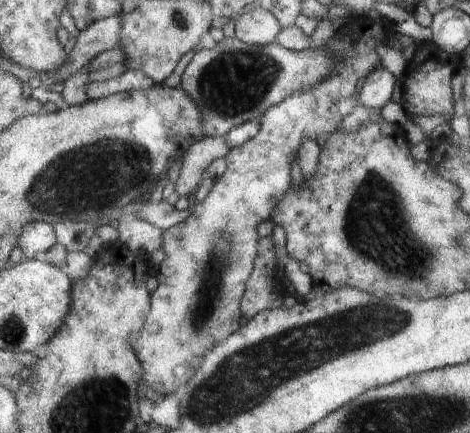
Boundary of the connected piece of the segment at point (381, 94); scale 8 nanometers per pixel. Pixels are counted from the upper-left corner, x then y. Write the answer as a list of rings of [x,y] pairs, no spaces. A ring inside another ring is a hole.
[[[384,69],[384,71],[371,71],[368,80],[360,91],[360,104],[373,109],[372,111],[381,111],[389,101],[393,89],[395,89],[395,77]]]

